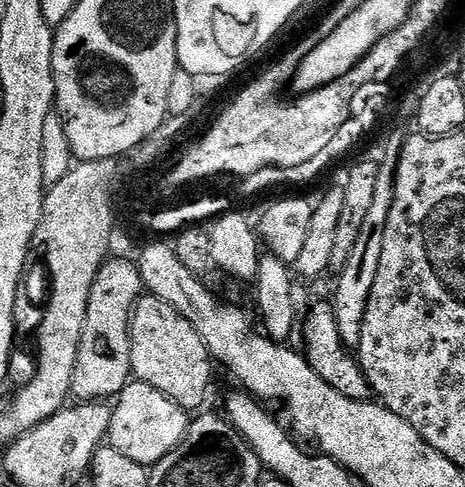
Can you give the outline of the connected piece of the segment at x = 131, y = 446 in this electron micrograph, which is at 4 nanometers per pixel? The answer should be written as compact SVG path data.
M133 379L121 388L112 402L111 423L107 434L108 448L119 451L119 455L127 455L127 459L135 459L135 463L152 467L163 455L167 455L183 439L189 429L191 420L186 410L180 409L163 391L155 391L147 383Z

